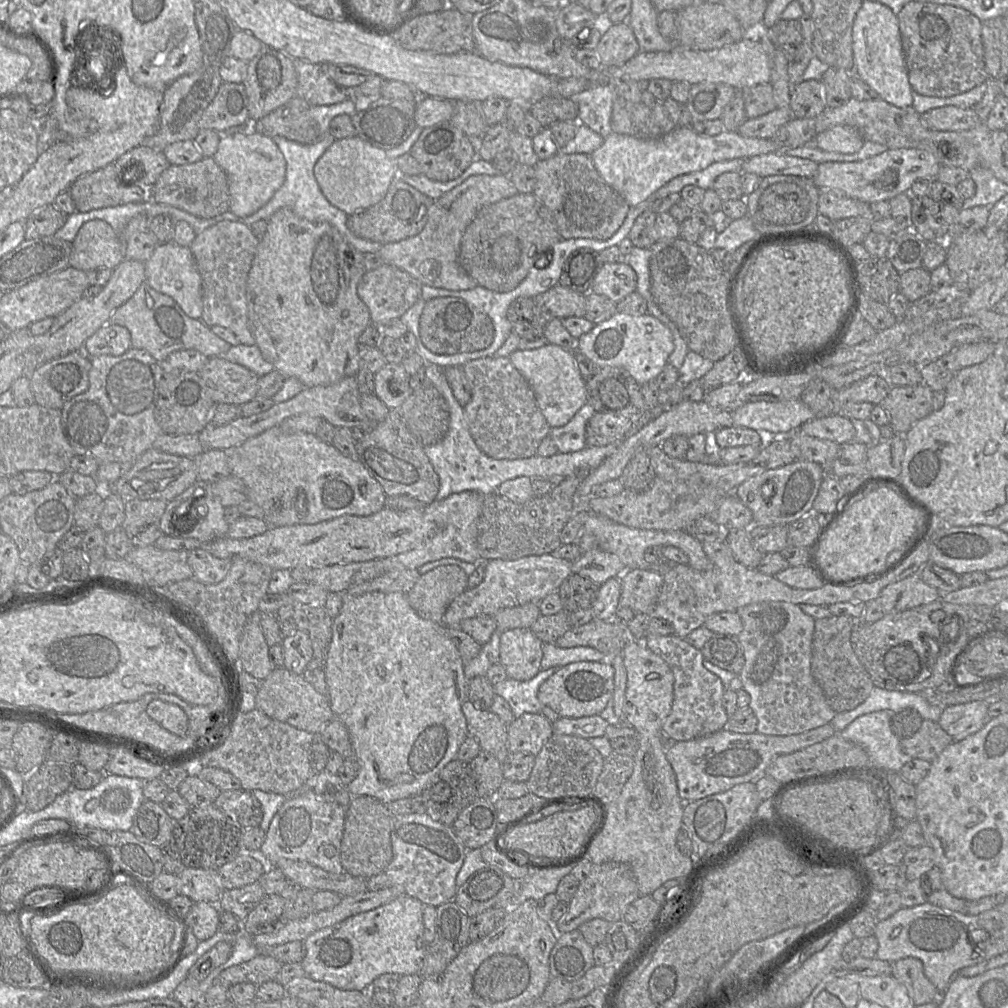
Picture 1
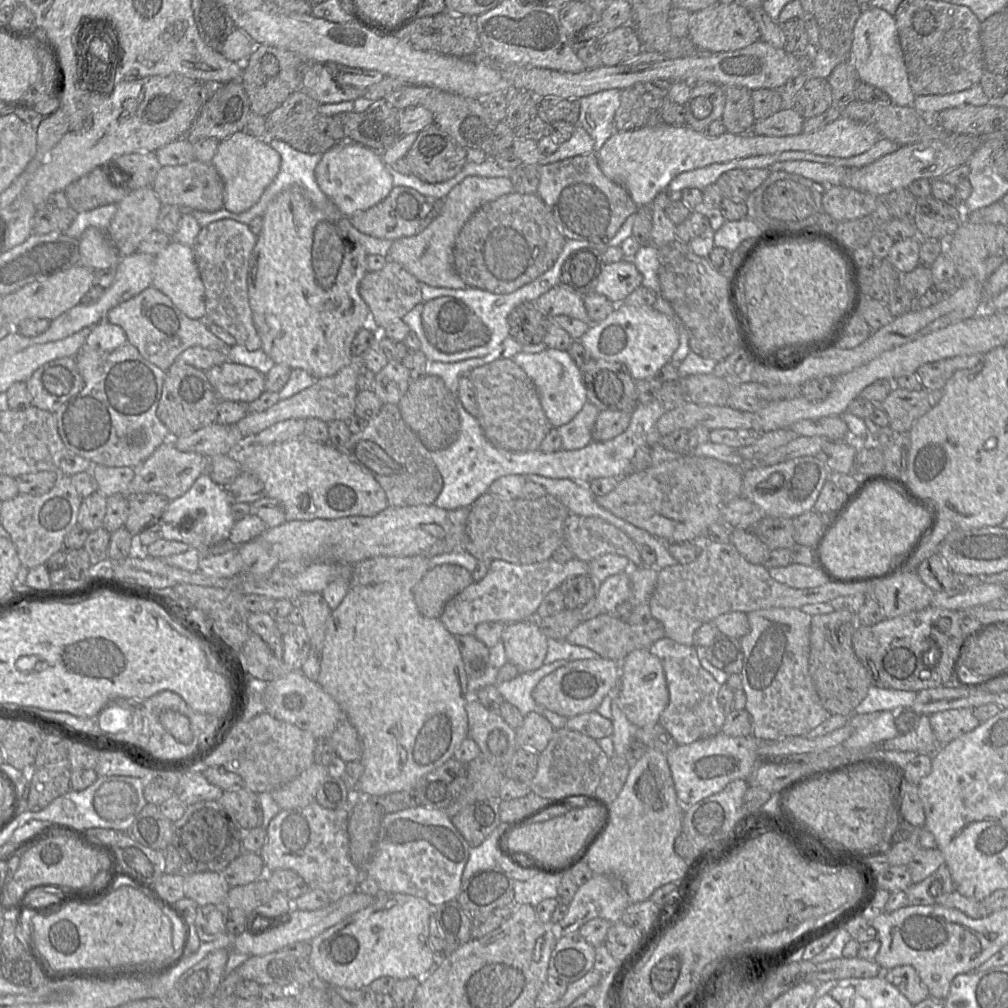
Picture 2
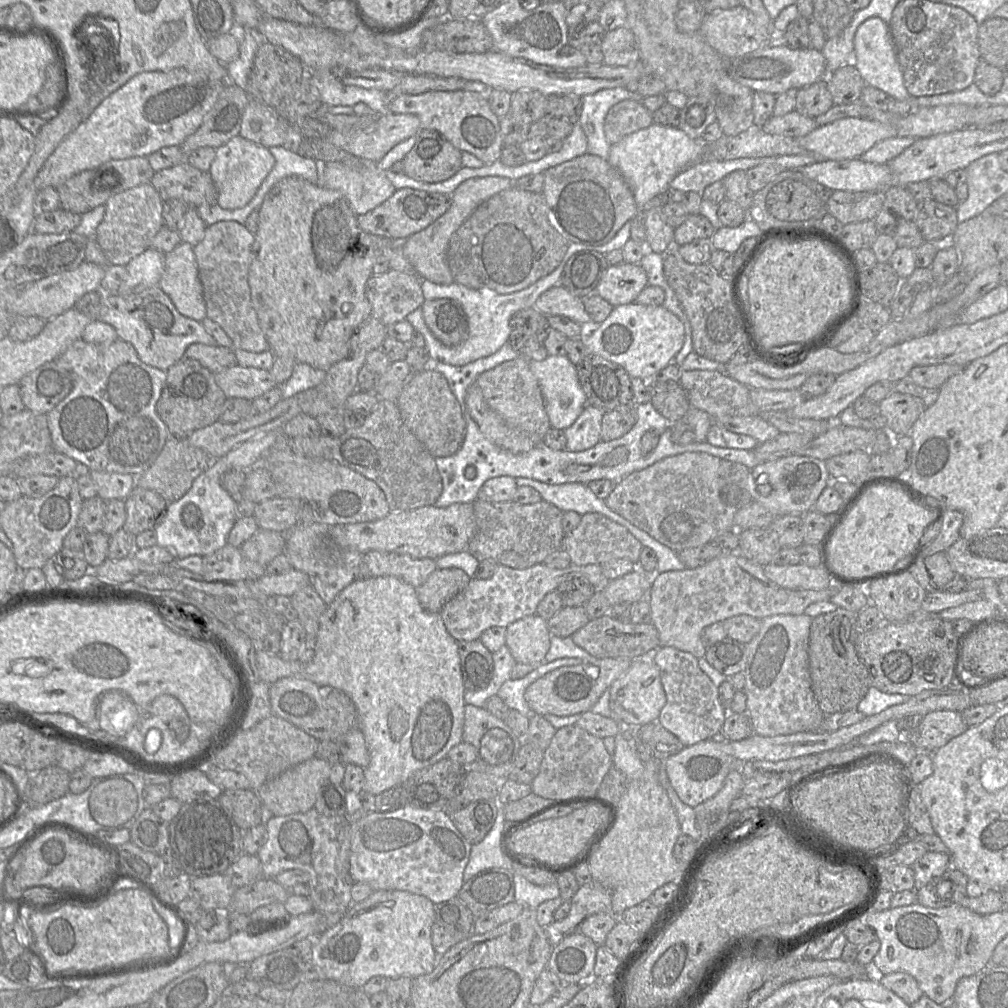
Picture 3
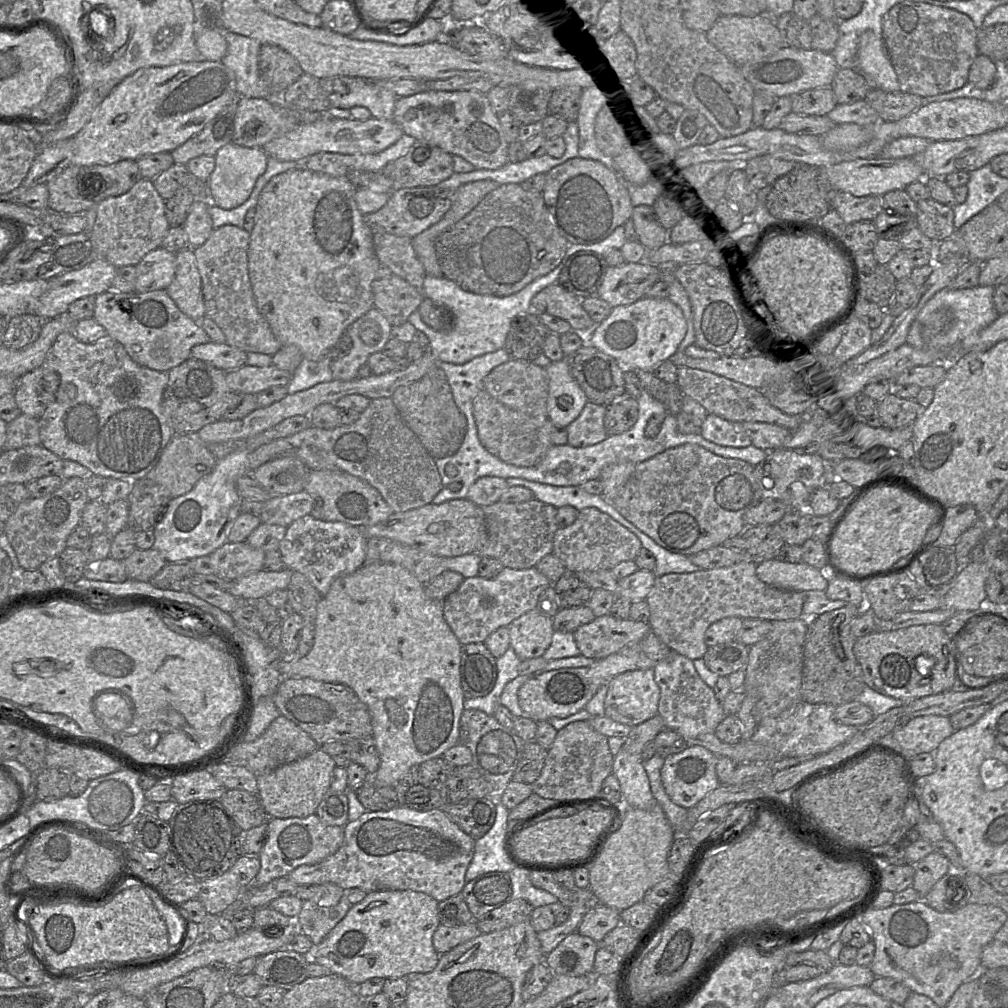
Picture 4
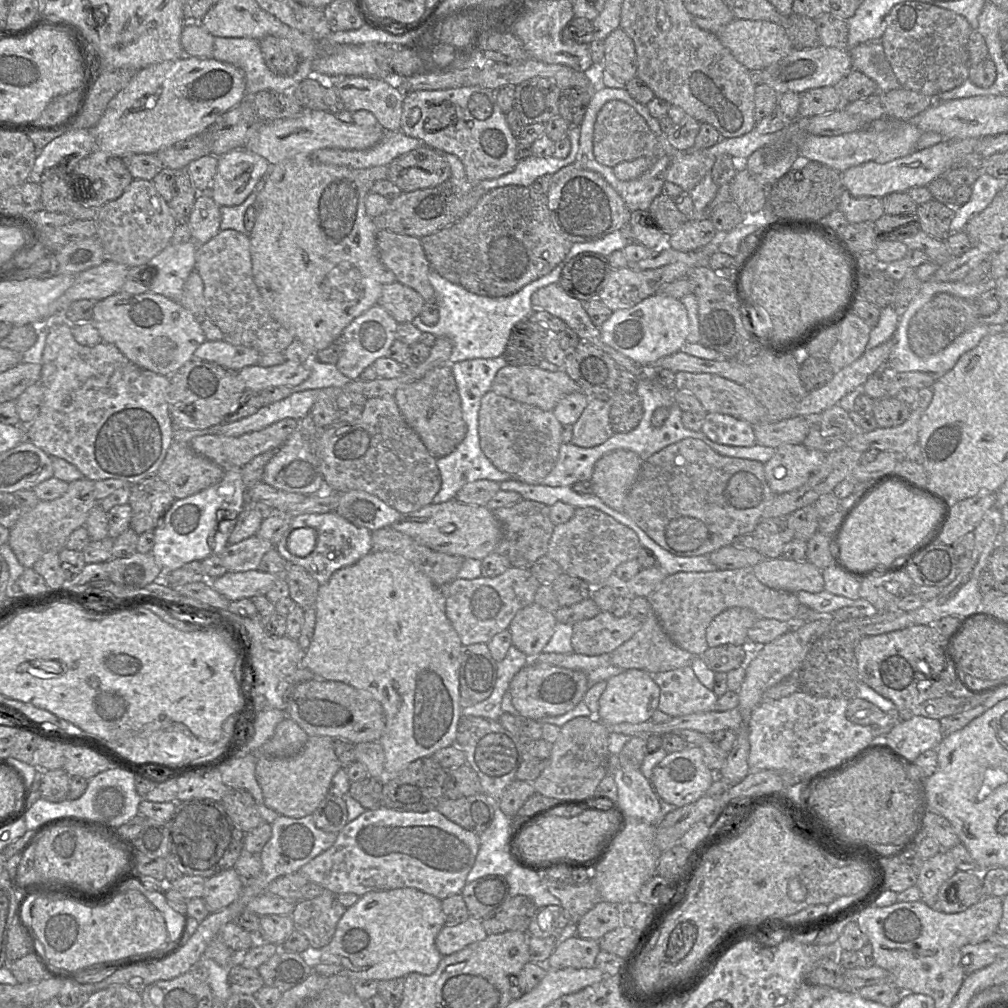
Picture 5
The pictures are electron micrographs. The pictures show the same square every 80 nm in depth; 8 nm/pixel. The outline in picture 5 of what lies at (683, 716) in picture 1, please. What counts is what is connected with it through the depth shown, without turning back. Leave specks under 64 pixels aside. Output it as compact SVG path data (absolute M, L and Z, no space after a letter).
M691 665L651 675L660 689L660 711L679 717L714 710L718 697L698 680Z

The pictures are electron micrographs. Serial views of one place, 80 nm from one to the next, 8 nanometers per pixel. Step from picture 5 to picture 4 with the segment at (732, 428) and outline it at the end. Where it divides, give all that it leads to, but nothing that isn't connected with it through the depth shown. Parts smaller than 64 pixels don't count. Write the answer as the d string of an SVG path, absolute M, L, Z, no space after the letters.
M708 414L701 426L701 435L720 446L744 448L752 445L752 440L738 426L714 414Z

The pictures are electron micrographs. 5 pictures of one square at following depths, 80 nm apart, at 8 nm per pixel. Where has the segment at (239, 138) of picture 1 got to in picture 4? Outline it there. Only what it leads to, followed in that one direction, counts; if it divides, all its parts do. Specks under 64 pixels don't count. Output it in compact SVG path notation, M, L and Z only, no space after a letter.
M230 142L217 152L215 158L216 165L207 182L208 200L225 210L237 208L250 197L256 181L266 171L268 155L262 148Z

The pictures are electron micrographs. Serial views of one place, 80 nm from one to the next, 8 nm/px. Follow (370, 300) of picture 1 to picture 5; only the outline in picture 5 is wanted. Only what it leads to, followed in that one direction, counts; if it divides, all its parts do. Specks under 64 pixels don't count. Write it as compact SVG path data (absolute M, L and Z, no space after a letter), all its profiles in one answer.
M398 281L383 285L378 301L399 324L412 322L425 303L419 293Z

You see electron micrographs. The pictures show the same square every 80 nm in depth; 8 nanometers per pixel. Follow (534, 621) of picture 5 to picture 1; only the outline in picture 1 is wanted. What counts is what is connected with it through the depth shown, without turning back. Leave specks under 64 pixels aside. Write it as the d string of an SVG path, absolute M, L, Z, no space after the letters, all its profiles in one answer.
M530 629L505 630L500 635L499 663L507 678L527 681L536 676L542 660L541 642Z

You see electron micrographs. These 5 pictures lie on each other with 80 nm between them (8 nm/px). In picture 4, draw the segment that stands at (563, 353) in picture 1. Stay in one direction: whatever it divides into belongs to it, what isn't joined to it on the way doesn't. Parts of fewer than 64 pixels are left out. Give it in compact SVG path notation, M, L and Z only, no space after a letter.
M567 359L551 362L546 368L549 381L548 414L555 426L568 427L576 420L588 403L588 397L572 376Z

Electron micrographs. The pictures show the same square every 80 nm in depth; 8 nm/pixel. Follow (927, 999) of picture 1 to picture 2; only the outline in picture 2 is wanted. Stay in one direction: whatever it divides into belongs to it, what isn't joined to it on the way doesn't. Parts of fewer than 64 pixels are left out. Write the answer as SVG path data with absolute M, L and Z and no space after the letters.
M910 965L883 970L884 978L895 986L915 1006L928 998L929 991L917 971Z

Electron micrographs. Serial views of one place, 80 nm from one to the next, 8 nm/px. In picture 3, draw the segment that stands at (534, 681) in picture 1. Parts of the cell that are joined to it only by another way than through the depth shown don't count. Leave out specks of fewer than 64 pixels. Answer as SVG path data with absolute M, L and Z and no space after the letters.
M561 658L552 662L546 662L520 679L509 679L500 687L497 695L511 710L518 711L521 715L530 717L533 712L524 699L527 687L548 672L563 666L575 666L583 663L580 658Z

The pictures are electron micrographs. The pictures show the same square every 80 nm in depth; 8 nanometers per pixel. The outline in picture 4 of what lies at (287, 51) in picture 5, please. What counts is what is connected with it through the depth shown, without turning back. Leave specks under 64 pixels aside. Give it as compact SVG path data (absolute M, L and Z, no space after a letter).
M262 44L258 54L259 76L271 95L282 93L303 73L298 61L277 45Z

